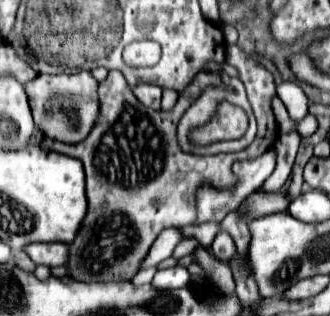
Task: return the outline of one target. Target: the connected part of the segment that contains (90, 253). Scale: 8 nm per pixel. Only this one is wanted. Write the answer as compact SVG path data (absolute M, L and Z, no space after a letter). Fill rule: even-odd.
M227 46L227 64L239 70L239 78L247 88L247 98L259 126L253 144L237 154L199 156L183 152L177 142L177 124L183 112L199 98L203 86L221 84L217 74L207 74L205 82L203 78L197 78L189 84L189 88L179 96L175 108L163 116L161 112L143 110L127 86L121 70L109 70L109 76L99 82L97 88L101 110L89 136L75 146L57 144L47 136L41 138L41 148L59 150L61 154L79 158L85 166L89 212L75 242L69 246L69 268L73 278L85 282L131 280L161 230L195 224L197 190L203 184L211 184L219 190L231 190L237 184L231 174L231 164L235 160L255 160L275 144L277 120L271 108L271 100L275 96L273 76L241 52L239 46ZM153 198L161 200L157 208L153 206Z

